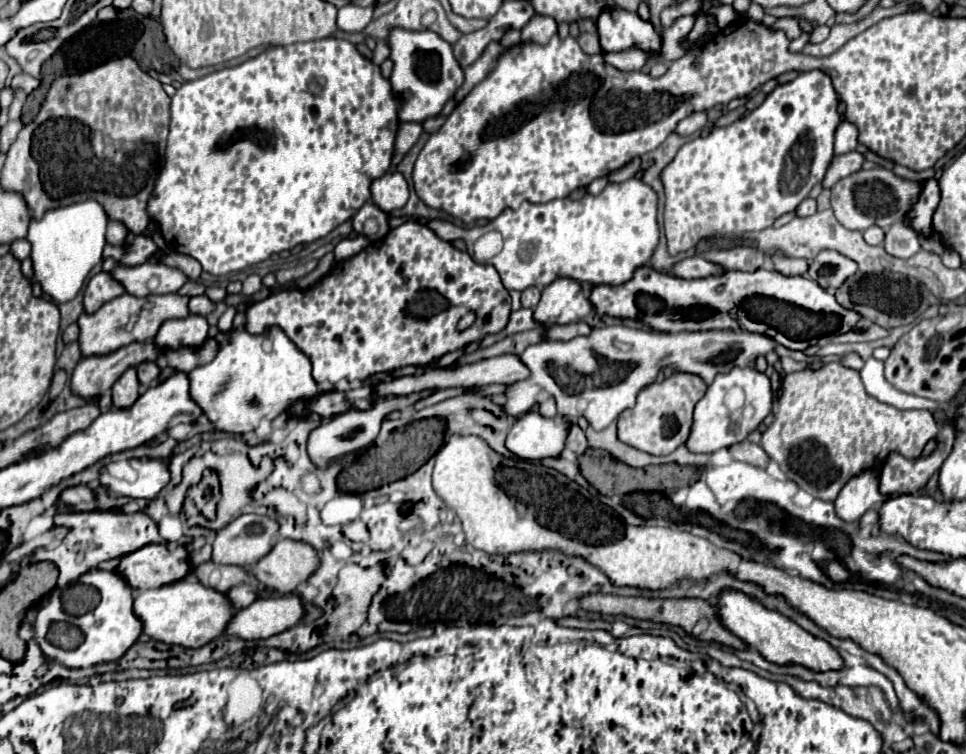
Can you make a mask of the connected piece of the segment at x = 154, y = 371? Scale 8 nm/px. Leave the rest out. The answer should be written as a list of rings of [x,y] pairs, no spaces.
[[[146,361],[144,365],[138,365],[138,379],[140,379],[140,383],[142,383],[144,387],[156,383],[158,377],[160,377],[160,367],[158,367],[156,363]]]

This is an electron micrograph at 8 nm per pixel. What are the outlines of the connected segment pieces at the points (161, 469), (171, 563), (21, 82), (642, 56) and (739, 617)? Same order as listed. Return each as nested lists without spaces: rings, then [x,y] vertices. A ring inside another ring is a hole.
[[[130,459],[132,469],[136,469],[136,481],[120,481],[108,475],[106,469],[102,469],[100,483],[106,485],[106,489],[112,495],[126,495],[126,497],[144,497],[154,499],[158,491],[170,481],[168,467],[162,459]]]
[[[158,543],[122,557],[116,571],[134,591],[144,591],[182,581],[192,573],[192,569],[190,553],[184,545],[168,549],[166,543]]]
[[[18,74],[13,77],[11,87],[15,89],[22,89],[24,92],[30,94],[34,89],[38,88],[40,81],[28,74]]]
[[[636,47],[626,51],[616,51],[616,53],[604,53],[604,61],[620,71],[640,71],[648,59],[650,59],[648,53]]]
[[[724,591],[716,605],[720,607],[722,625],[726,629],[730,629],[734,635],[738,635],[742,641],[746,641],[752,649],[760,651],[760,655],[766,661],[772,661],[776,665],[802,665],[802,667],[816,671],[816,673],[844,669],[842,655],[828,641],[810,635],[800,625],[796,625],[792,619],[762,607],[754,599],[746,597],[744,593]]]

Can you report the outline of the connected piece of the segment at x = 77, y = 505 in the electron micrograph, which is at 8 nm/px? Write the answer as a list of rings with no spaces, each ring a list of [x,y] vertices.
[[[76,485],[64,489],[60,499],[72,507],[72,511],[94,511],[96,509],[96,493],[88,485]]]

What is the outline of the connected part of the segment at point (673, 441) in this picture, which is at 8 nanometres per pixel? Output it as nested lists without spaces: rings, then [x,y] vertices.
[[[672,373],[664,381],[654,381],[638,393],[636,405],[622,411],[618,419],[618,437],[632,447],[652,453],[652,455],[668,455],[676,447],[684,445],[692,425],[692,409],[704,395],[706,383],[702,377],[694,373]]]

